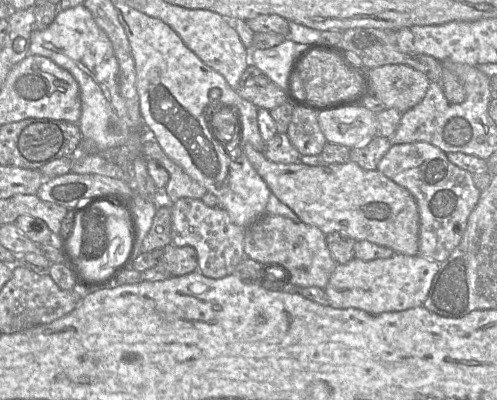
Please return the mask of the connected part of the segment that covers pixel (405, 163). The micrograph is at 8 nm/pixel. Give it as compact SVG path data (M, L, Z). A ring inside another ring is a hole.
M423 141L391 145L378 163L377 170L407 189L416 200L420 216L418 255L438 263L447 259L461 242L468 217L474 210L481 194L473 183L472 174L452 164L444 151Z

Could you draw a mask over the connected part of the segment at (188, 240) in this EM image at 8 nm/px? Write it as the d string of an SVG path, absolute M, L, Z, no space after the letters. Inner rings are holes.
M183 197L170 206L172 216L172 241L176 246L192 246L197 253L198 271L206 277L223 278L233 274L245 258L245 228L232 222L223 208L206 206L201 199Z

